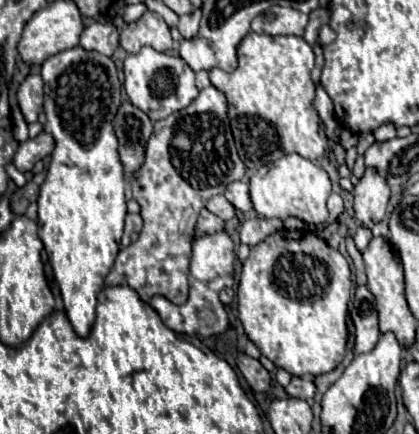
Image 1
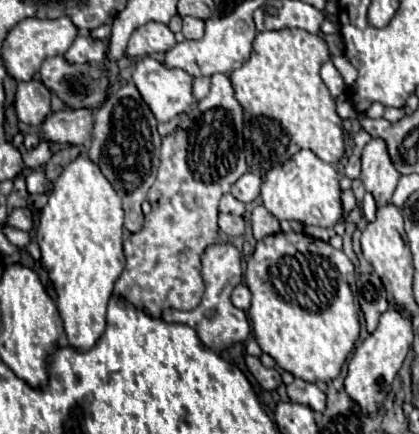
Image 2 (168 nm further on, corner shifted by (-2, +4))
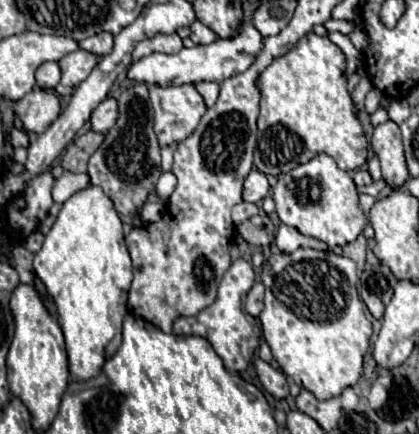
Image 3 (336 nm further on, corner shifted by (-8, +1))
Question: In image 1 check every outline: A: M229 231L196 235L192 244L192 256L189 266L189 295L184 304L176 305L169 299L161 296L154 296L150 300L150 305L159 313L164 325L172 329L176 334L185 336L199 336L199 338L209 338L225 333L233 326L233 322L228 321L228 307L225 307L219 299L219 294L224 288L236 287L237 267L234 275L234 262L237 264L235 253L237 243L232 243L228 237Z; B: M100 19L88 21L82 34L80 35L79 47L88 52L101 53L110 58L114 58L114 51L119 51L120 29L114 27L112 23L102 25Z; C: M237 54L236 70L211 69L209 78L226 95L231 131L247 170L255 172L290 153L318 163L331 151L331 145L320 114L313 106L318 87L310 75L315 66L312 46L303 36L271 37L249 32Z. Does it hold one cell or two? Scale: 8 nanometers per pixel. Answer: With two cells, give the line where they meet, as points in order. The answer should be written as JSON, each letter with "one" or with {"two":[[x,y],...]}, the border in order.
{"A":"one","B":"one","C":"one"}

